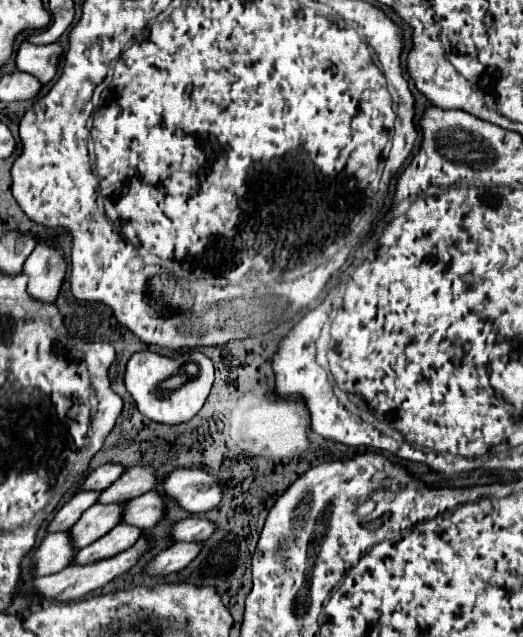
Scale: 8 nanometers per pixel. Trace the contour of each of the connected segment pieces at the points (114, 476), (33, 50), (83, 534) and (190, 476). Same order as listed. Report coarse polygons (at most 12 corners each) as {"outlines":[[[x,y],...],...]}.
{"outlines":[[[104,464],[84,476],[78,492],[100,492],[118,480],[122,464]],[[22,42],[16,68],[46,84],[56,74],[60,46]],[[94,504],[70,528],[80,550],[120,524],[122,504]],[[198,468],[172,470],[164,494],[190,514],[222,498],[220,482]]]}

